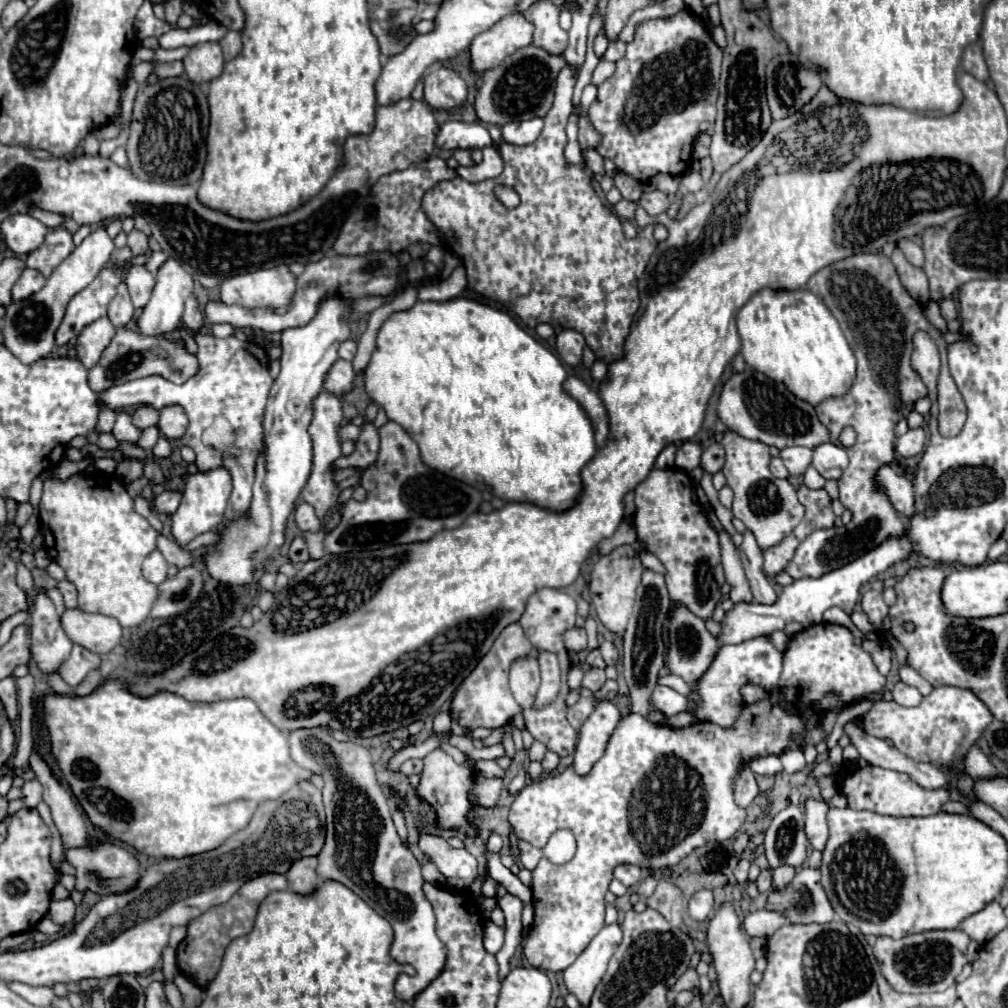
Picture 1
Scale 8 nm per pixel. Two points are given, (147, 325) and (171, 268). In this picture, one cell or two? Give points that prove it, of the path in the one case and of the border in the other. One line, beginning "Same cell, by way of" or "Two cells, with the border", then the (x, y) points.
Same cell, by way of (163, 278)

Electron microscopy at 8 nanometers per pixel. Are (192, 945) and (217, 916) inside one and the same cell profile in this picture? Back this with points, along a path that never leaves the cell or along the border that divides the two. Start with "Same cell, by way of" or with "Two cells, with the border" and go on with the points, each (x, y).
Same cell, by way of (209, 933)

